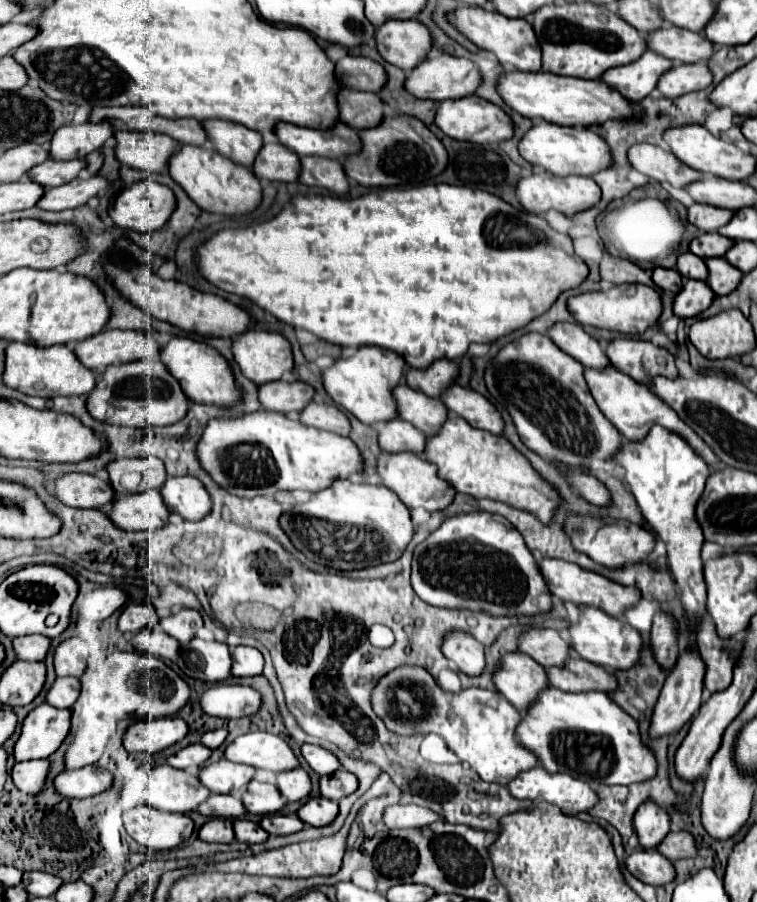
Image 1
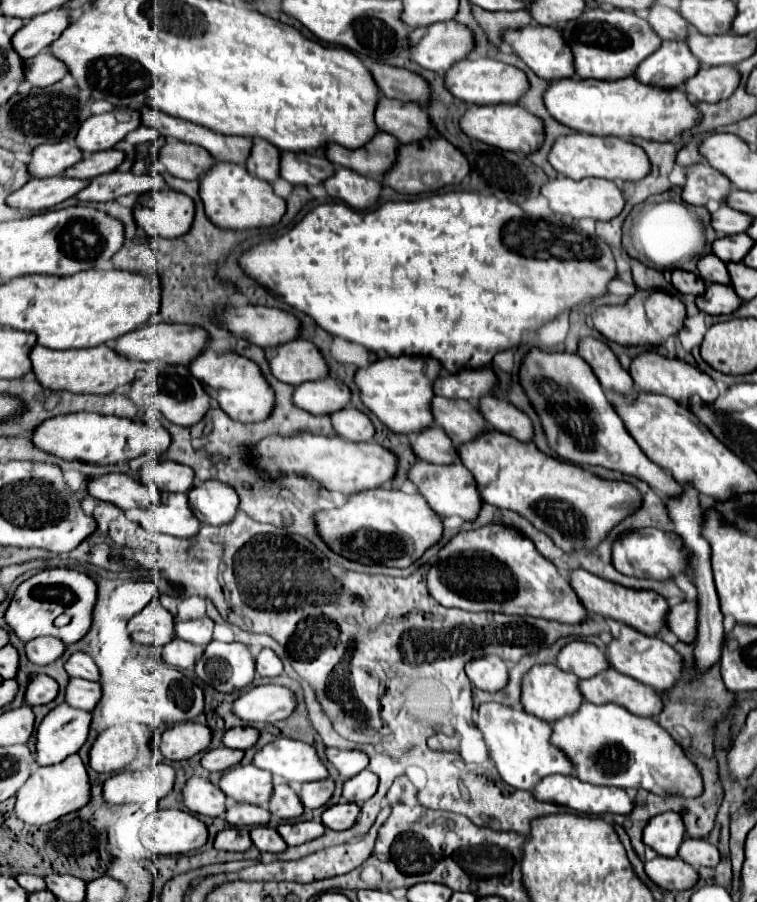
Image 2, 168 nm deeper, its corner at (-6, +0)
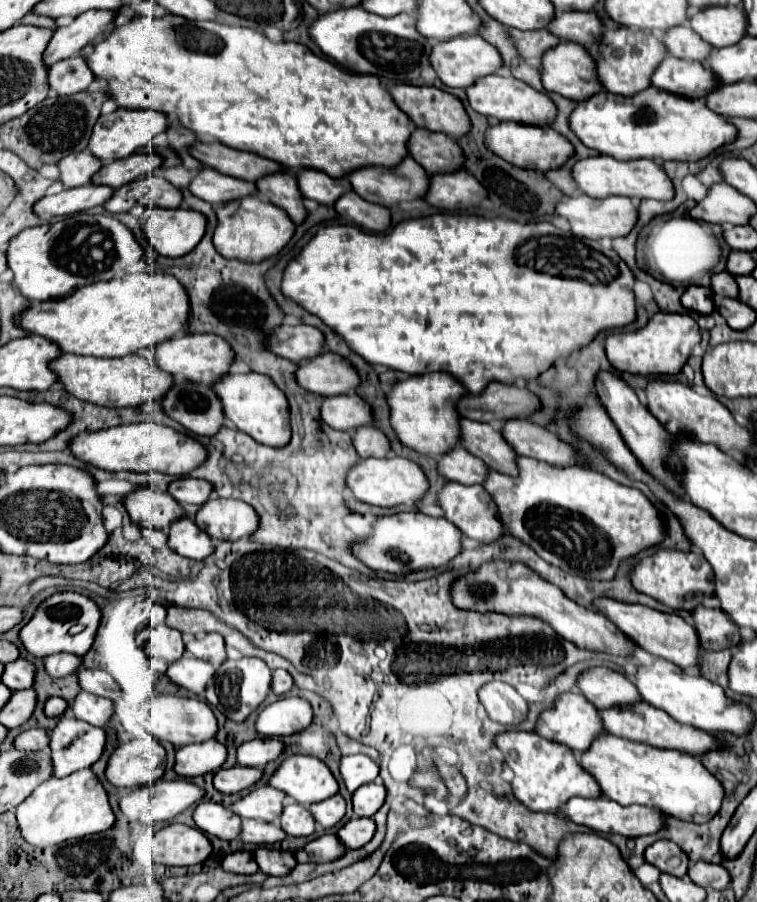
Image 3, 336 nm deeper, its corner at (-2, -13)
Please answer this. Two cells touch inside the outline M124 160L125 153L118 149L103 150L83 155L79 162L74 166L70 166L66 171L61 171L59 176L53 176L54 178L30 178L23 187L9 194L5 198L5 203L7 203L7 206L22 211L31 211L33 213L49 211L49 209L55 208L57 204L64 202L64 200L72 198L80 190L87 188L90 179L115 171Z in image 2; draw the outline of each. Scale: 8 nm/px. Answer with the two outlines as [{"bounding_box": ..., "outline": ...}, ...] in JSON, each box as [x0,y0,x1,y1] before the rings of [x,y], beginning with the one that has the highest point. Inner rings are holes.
[{"bounding_box":[61,149,125,180],"outline":[[[111,149],[83,155],[83,158],[66,171],[61,171],[61,177],[89,180],[115,169],[125,160],[125,153]]]},{"bounding_box":[5,176,89,212],"outline":[[[53,176],[54,178],[30,178],[20,189],[5,198],[7,206],[31,212],[49,211],[87,188],[89,180]]]}]

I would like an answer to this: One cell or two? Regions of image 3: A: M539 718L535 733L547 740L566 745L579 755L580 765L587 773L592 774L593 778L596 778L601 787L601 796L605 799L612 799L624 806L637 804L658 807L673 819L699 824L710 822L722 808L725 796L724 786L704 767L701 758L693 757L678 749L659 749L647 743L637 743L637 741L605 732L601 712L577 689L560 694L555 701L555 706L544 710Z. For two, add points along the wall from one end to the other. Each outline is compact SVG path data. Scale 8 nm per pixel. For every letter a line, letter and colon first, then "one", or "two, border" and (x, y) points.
A: two, border (604, 732), (602, 731), (598, 734), (579, 756)

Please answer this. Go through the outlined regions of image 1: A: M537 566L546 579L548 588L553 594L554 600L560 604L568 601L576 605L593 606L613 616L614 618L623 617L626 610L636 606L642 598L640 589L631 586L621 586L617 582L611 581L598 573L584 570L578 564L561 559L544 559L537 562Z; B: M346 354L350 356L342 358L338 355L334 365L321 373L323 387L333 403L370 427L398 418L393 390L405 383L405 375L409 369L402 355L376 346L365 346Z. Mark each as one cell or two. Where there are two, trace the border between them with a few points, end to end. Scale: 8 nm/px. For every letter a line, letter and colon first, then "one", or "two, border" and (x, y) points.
A: one
B: one

